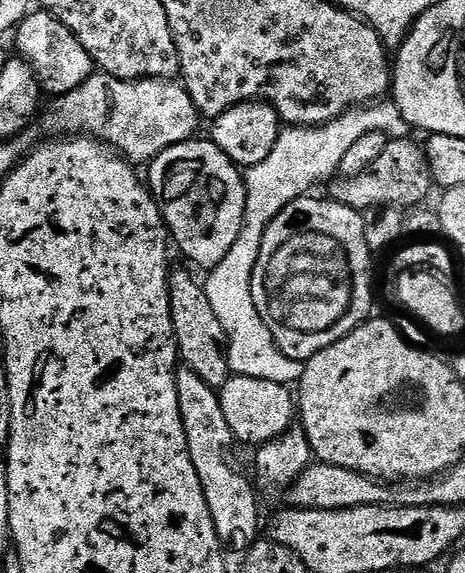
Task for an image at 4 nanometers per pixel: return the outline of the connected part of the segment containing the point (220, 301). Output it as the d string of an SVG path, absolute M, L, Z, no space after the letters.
M383 99L378 103L372 103L364 105L362 107L356 107L349 110L348 113L341 114L337 119L333 119L327 125L301 125L298 127L287 127L282 130L277 139L277 143L273 143L273 151L269 151L269 159L264 159L262 163L250 166L246 170L245 180L243 186L245 187L245 219L241 223L241 235L237 235L237 243L233 243L233 248L229 250L229 255L225 255L225 259L221 259L221 263L217 263L207 274L207 281L205 280L205 288L209 295L209 303L213 303L213 312L217 315L217 319L221 319L221 327L223 328L223 335L225 338L225 348L227 351L227 362L231 368L232 374L240 377L252 377L253 379L269 379L273 383L281 383L282 385L290 386L292 383L297 383L301 379L303 374L304 362L294 361L289 359L281 352L275 345L273 335L269 331L269 327L265 327L265 323L261 319L261 315L257 311L257 307L253 303L253 287L251 286L251 280L253 279L253 267L257 263L257 255L261 255L261 239L263 238L263 232L269 227L269 223L273 223L273 219L277 219L277 215L281 211L285 211L285 207L289 207L289 203L298 201L301 197L306 197L312 192L311 189L314 185L319 185L323 180L326 182L330 180L335 174L339 173L339 164L341 159L345 159L345 154L349 152L349 147L353 147L353 143L357 143L357 139L361 139L364 135L371 135L373 133L386 133L388 138L391 139L403 139L408 136L409 126L405 118L399 113L399 108L395 106L394 100Z

